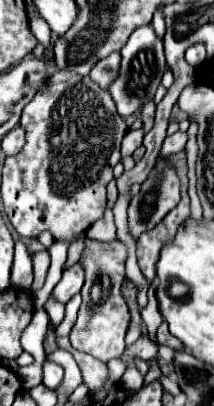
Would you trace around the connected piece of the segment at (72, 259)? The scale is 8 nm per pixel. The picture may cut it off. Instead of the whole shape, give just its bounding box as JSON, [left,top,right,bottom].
[66,237,86,267]

